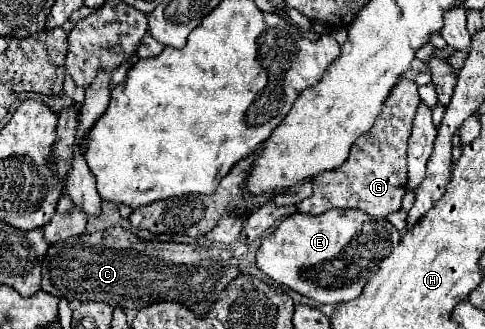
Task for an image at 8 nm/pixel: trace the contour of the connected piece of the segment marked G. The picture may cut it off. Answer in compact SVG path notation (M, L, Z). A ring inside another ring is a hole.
M400 80L388 100L376 124L360 136L352 148L348 160L334 170L326 170L314 180L314 194L298 204L300 212L322 214L330 208L358 208L370 216L386 218L392 212L400 210L404 188L406 188L406 142L410 138L412 120L420 104L418 84L412 80Z

